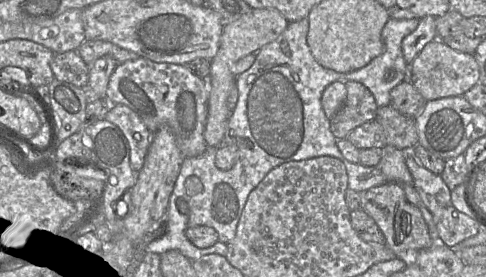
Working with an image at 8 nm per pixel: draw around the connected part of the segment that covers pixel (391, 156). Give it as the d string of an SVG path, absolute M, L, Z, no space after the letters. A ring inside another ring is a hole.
M308 17L289 22L286 29L273 42L263 46L252 66L236 77L238 100L227 122L220 146L235 147L237 160L227 171L215 165L217 147L207 147L199 156L184 158L172 194L169 198L165 233L145 248L145 252L163 254L177 250L190 261L202 256L219 254L226 257L227 244L236 234L237 225L251 191L273 168L290 161L302 161L320 156L341 160L346 168L348 188L363 193L385 183L413 185L413 177L406 165L406 153L391 145L382 149L380 162L375 166L351 163L337 147L337 139L330 129L321 96L325 88L335 81L356 81L366 86L379 107L391 105L390 92L402 81L409 79L409 65L402 51L403 39L418 26L420 19L389 18L381 37L385 51L366 66L348 73L339 73L321 66L313 57L307 43ZM395 70L396 76L387 80L386 74ZM190 176L198 177L203 189L195 196L185 192L185 181ZM194 226L209 226L218 233L219 241L211 247L200 249L186 237L186 230Z

